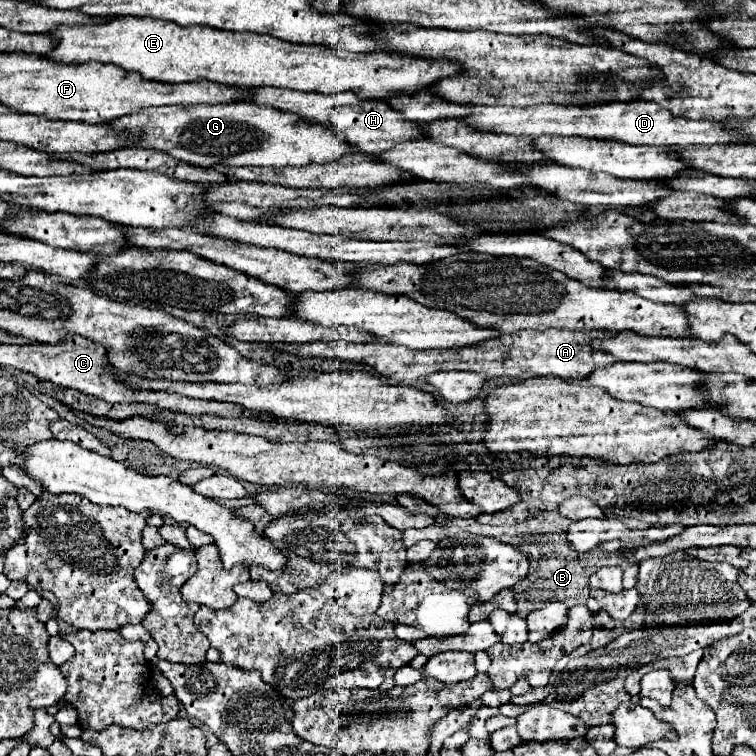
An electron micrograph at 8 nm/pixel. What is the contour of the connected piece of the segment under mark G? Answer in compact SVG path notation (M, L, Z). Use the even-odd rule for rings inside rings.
M249 102L219 104L219 106L161 106L149 108L139 116L123 116L123 120L111 122L115 128L143 128L147 140L143 148L155 148L167 152L173 158L187 160L193 166L305 166L327 164L347 154L347 140L337 136L331 128L303 120L293 112L283 112L271 106L259 106Z

